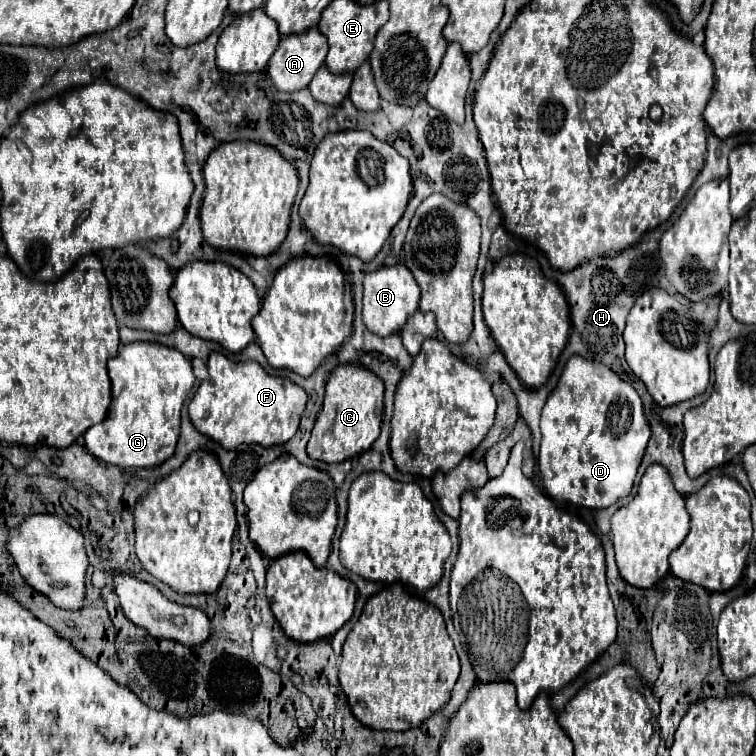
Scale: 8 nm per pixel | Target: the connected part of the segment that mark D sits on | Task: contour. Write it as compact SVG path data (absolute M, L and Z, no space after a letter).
M571 356L567 360L557 388L545 402L541 414L541 432L543 438L539 450L539 472L545 492L553 500L565 500L595 510L607 508L619 498L631 494L643 452L651 436L651 428L643 414L641 396L635 392L635 388L621 380L605 364L597 364L581 356Z

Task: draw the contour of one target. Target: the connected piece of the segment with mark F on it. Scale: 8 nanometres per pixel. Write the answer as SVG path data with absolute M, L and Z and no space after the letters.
M213 352L209 356L207 370L209 370L207 380L199 384L197 392L189 402L189 418L201 434L219 442L223 448L237 448L241 444L261 444L267 448L275 444L285 444L293 438L293 434L299 428L299 420L307 402L307 394L303 388L293 384L289 378L269 376L257 362L249 362L249 360L231 362L219 352Z

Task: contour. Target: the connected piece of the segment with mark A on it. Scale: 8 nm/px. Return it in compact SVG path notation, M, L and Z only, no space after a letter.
M311 28L309 32L303 32L303 34L283 36L281 48L277 48L277 52L273 54L273 60L269 62L269 68L267 68L267 74L271 76L273 86L281 92L295 92L295 90L307 88L311 78L315 76L315 72L325 64L327 48L329 48L327 38L317 28Z

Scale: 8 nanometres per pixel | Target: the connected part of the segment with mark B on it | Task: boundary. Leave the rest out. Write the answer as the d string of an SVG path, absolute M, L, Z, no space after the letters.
M405 264L395 266L383 266L377 272L371 272L365 276L365 296L363 296L363 320L365 326L377 334L377 336L389 336L397 334L409 316L413 316L419 308L421 290L415 282L411 270Z

